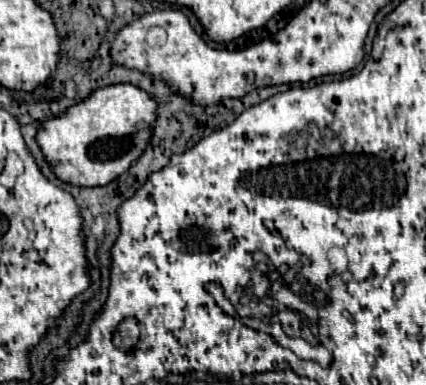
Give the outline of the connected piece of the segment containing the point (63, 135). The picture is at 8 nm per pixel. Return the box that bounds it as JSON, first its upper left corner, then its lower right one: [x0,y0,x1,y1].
[36,84,156,186]

